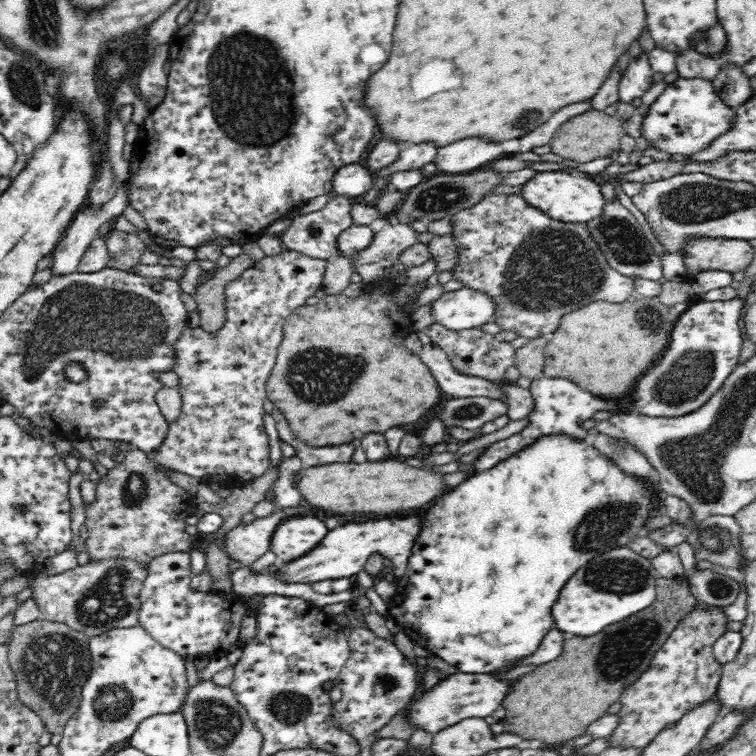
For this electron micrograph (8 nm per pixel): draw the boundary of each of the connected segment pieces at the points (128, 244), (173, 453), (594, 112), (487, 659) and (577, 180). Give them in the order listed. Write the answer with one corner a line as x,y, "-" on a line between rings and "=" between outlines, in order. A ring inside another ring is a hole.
114,228
106,238
112,262
108,267
131,272
131,268
141,262
141,256
148,247
138,235
128,234
=
290,250
265,256
226,284
226,320
218,330
208,332
202,327
182,329
176,344
172,344
174,362
171,368
178,378
177,389
182,408
178,418
169,423
163,441
147,452
148,460
202,481
218,482
230,488
247,484
266,472
270,464
270,444
264,429
263,406
267,399
266,383
282,342
282,327
292,310
306,305
306,300
322,289
326,264
328,259
312,258
=
593,108
579,114
570,120
567,120
560,126
560,130
556,132
556,136
552,138
550,142
551,152
560,156
560,158
566,158
566,160
572,160
572,162
592,162
596,158
608,157
614,150
618,151
620,148
620,140
624,136
625,130
622,129
623,121
614,118
614,115
608,115
603,110
=
564,433
539,436
490,470
471,474
451,491
442,493
434,499
434,504
429,506
426,514
421,517
421,525
410,551
405,575
396,580
395,594
389,602
389,615
395,618
399,628
408,634
418,648
427,648
430,654
440,656
452,666
456,666
459,672
466,674
493,674
496,670
500,672
500,668
506,666
506,662
532,654
532,650
540,646
544,634
552,628
550,608
556,602
560,588
568,582
568,578
572,578
572,574
578,572
578,568
582,568
588,560
596,556
612,552
622,546
629,547
630,542
647,534
646,528
654,512
662,510
662,497
663,495
658,494
652,485
648,485
644,477
624,471
608,454
598,450
585,439
574,438
-
564,508
570,508
566,520
=
536,171
534,176
521,184
522,198
534,208
541,210
552,220
560,222
587,223
600,216
605,205
600,193
601,186
588,176
573,176
564,171

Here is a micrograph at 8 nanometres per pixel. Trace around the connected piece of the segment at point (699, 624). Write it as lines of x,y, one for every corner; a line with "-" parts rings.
698,604
679,620
666,642
656,651
649,667
618,697
619,719
616,728
606,737
607,748
643,749
661,730
712,700
723,667
715,659
713,646
729,631
726,627
729,621
724,607
698,607

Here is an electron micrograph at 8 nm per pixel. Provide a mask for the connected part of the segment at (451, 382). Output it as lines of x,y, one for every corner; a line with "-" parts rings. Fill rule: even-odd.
424,346
420,357
446,398
486,396
505,402
501,390
497,387
498,382
462,374
458,369
454,369
450,358
438,346

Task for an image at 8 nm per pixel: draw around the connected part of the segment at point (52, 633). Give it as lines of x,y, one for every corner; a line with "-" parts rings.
41,618
34,622
14,626
11,630
8,646
8,660
16,681
16,692
20,702
25,704
33,714
41,717
45,731
50,734
62,734
66,723
78,710
81,690
88,678
91,667
88,635
72,630
67,624

